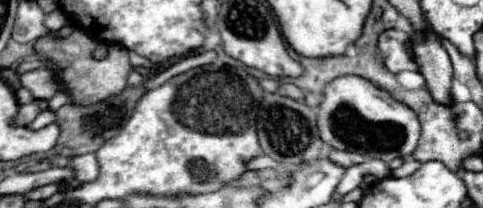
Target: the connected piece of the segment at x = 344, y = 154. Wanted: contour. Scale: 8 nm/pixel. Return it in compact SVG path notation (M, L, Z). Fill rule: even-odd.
M331 149L329 153L329 159L343 165L343 167L351 167L351 165L357 165L357 163L363 163L365 157L359 155L359 153L349 153L349 151L337 151L337 149Z

